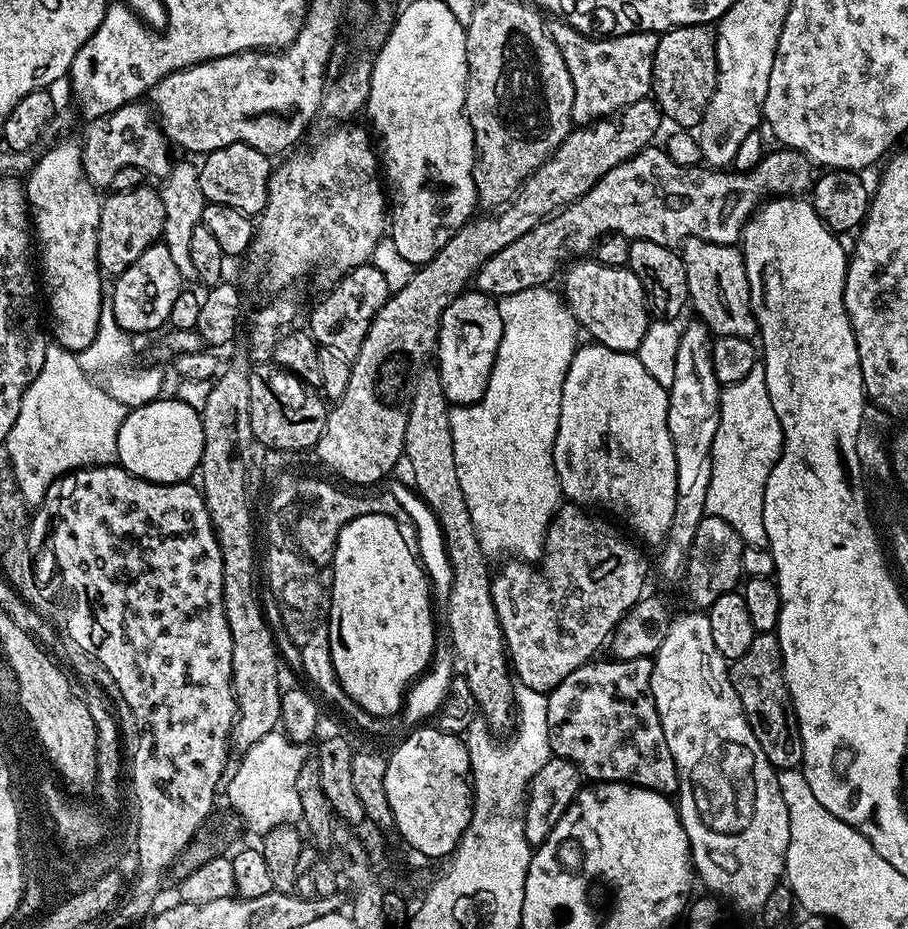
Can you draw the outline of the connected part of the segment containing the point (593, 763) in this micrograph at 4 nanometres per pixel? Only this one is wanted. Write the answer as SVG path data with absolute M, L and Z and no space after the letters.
M639 656L633 660L607 659L602 661L601 664L589 662L582 665L578 670L571 672L557 688L547 693L549 705L547 707L546 721L553 757L560 757L576 764L581 777L588 779L589 776L589 781L592 782L619 782L622 784L634 784L637 788L649 788L655 792L663 792L665 794L675 793L680 787L680 775L674 766L674 758L670 754L670 746L666 746L666 734L662 734L662 722L652 697L652 660L646 656Z

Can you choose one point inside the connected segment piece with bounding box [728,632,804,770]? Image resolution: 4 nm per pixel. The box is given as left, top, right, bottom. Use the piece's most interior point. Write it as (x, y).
(758, 677)

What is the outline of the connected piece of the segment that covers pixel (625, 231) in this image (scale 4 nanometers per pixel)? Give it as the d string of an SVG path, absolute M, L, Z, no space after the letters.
M656 147L643 148L638 154L623 160L618 166L614 166L614 170L607 172L582 198L567 204L556 215L534 226L534 230L522 234L518 242L510 242L506 250L498 250L498 254L491 256L476 273L475 291L484 292L493 298L503 298L510 294L518 294L527 288L547 285L548 279L556 271L557 275L565 262L591 253L603 236L610 236L614 232L627 236L629 241L649 240L669 246L683 245L686 240L709 240L715 244L736 246L741 243L745 224L752 219L761 204L769 198L803 197L814 183L812 161L806 159L801 152L795 152L793 148L777 147L777 152L769 151L760 160L758 167L748 172L738 172L707 166L678 165L671 160L663 147Z

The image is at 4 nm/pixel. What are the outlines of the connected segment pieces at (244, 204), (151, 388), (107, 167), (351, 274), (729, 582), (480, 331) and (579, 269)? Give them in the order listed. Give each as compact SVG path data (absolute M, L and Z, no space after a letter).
M231 144L225 148L219 148L207 153L203 157L204 164L199 165L200 185L205 201L209 204L221 204L222 206L234 206L234 210L245 212L247 216L259 217L268 204L268 179L274 171L274 164L264 153L254 150L248 144Z
M106 298L98 309L98 330L95 332L94 341L88 344L86 350L77 353L77 358L82 369L92 378L97 378L107 390L108 394L118 400L127 409L141 408L161 397L164 378L154 366L140 366L133 370L129 366L132 360L131 335L122 330L114 318L111 299Z
M144 102L122 104L118 110L87 125L88 137L82 140L82 151L84 171L88 173L89 184L108 184L119 174L120 168L124 167L128 170L141 168L149 177L167 177L168 169L174 163L173 157L168 157L170 141L164 135L164 129L160 127L157 117L150 111L149 105L140 103Z
M371 262L351 268L337 280L340 281L329 290L328 296L317 302L306 328L320 348L335 350L341 358L351 362L356 359L358 350L362 350L362 342L366 342L366 334L390 293L386 278L382 278Z
M705 515L704 520L698 526L698 534L694 538L694 546L690 546L688 564L684 568L682 585L684 592L693 609L706 610L722 594L737 591L741 587L744 567L742 566L742 554L746 545L744 539L736 533L734 526L722 522L722 518L714 518Z
M476 316L476 332L440 332L440 339L436 341L434 349L434 356L438 361L438 367L440 369L440 381L442 382L442 390L446 394L449 405L459 406L461 404L477 404L482 398L482 394L486 394L486 386L488 385L488 379L492 373L492 367L496 361L496 355L498 354L498 346L502 342L502 318L500 316Z
M580 258L569 263L563 269L564 288L562 295L568 309L581 329L589 332L595 343L606 346L610 350L635 353L639 348L642 338L646 334L650 323L650 305L644 295L644 287L638 277L632 273L631 268L611 268L605 264L599 264L595 258Z

